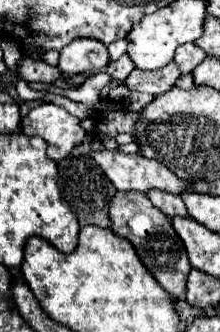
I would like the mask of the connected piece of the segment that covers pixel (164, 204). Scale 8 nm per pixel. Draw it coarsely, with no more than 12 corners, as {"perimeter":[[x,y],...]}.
{"perimeter":[[158,189],[148,193],[154,207],[164,215],[188,217],[180,195]]}

